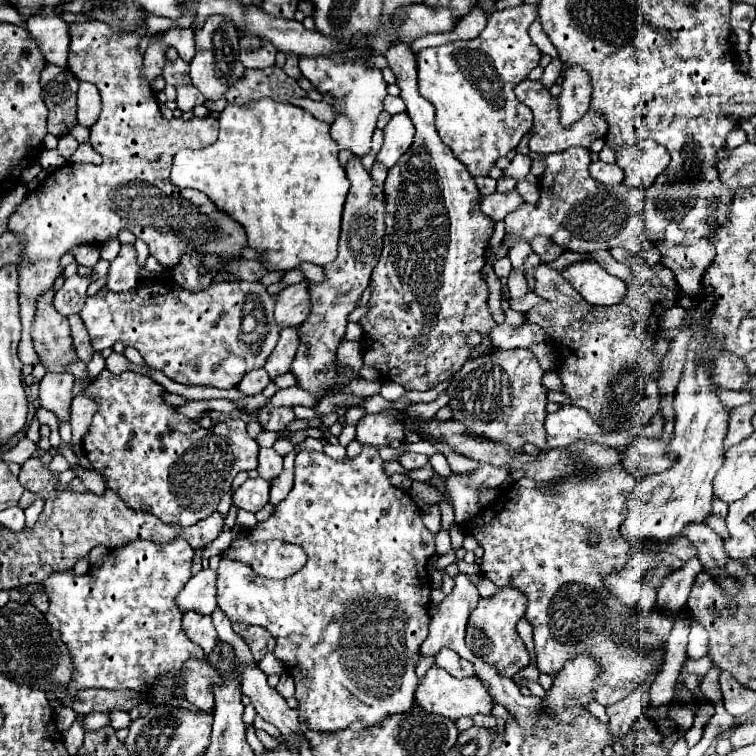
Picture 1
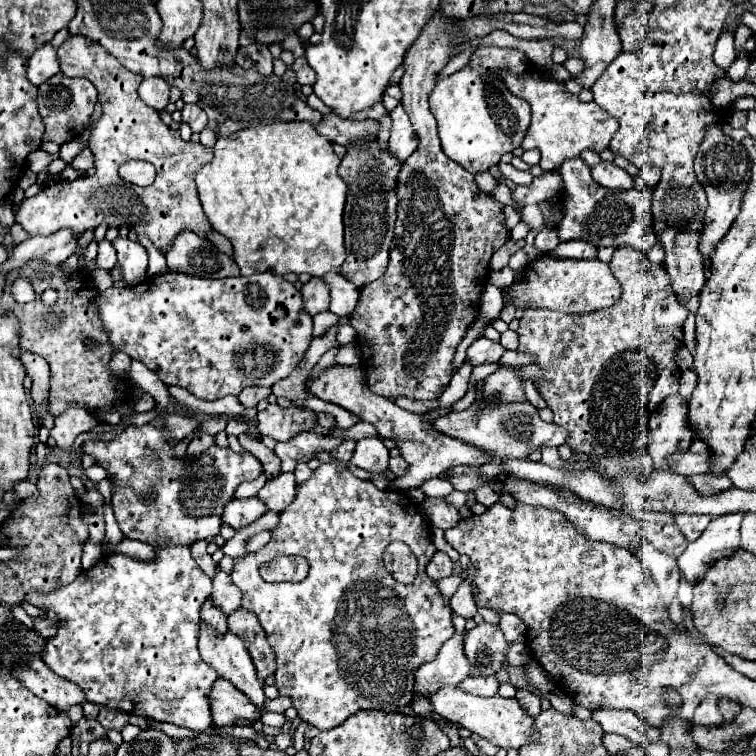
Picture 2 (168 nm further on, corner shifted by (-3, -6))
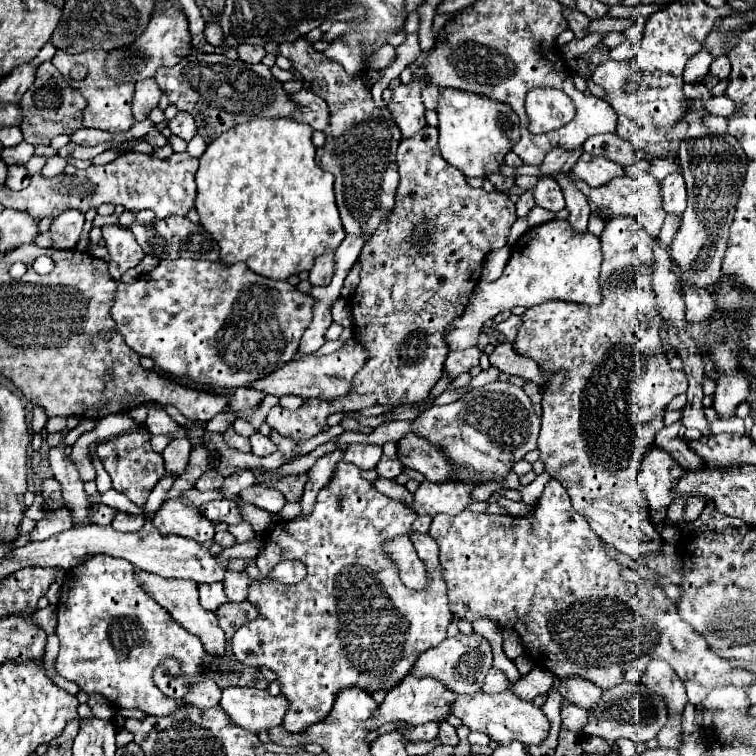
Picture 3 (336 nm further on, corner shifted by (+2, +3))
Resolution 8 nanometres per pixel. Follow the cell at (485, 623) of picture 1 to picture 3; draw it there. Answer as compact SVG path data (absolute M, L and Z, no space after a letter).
M457 633L455 637L447 637L445 641L441 641L437 647L427 649L427 653L423 653L415 667L411 669L413 675L435 675L437 679L443 679L443 683L447 683L447 687L451 687L451 691L455 693L475 693L481 689L481 683L487 675L487 671L491 669L493 663L493 655L491 655L491 645L489 641L479 635L479 633Z

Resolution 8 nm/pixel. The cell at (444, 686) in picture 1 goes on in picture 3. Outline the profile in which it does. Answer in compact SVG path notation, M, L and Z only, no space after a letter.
M509 689L495 695L483 691L477 691L473 695L457 695L457 699L451 705L451 711L471 731L481 731L489 735L493 741L497 741L499 745L509 745L513 741L521 741L523 745L539 745L549 733L549 721L543 715L543 711L535 707L531 701L519 699Z

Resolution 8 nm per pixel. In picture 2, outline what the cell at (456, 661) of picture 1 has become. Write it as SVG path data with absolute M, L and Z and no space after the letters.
M486 676L486 678L464 678L464 682L460 684L462 690L476 694L476 696L496 696L498 694L498 678L496 676Z

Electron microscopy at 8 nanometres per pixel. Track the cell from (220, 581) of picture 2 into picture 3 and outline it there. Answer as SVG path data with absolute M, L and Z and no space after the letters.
M225 573L223 585L225 585L225 595L229 597L229 601L243 601L247 599L247 583L249 575L243 573Z

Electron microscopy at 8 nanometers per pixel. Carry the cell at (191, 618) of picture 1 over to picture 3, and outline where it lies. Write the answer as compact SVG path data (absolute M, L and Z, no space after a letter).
M209 583L209 585L199 585L199 601L201 607L207 611L217 611L219 605L227 601L227 595L223 591L223 583Z

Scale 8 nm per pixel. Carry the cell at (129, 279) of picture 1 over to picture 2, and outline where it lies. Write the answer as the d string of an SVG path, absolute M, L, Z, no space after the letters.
M120 236L112 242L112 246L118 252L118 264L122 266L124 280L128 284L140 284L140 280L146 278L146 268L148 268L146 248L138 242Z

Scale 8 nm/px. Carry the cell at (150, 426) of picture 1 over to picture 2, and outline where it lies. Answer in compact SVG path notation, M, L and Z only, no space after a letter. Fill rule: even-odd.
M130 426L126 428L120 436L116 436L110 442L86 442L82 452L92 454L98 458L98 464L106 468L106 472L114 474L114 496L112 496L112 508L116 522L126 538L132 540L142 540L148 544L194 544L198 540L208 540L212 536L220 534L222 528L222 510L224 506L232 500L234 490L242 482L256 480L262 472L262 464L252 456L252 454L234 454L230 448L222 450L218 446L210 446L210 450L204 452L204 462L202 456L196 460L182 460L182 458L172 458L170 456L172 442L166 438L166 432L154 426ZM156 492L154 502L144 502L142 496L150 496Z

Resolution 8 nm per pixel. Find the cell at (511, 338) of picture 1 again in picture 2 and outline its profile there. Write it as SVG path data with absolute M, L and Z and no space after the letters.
M478 338L468 350L466 350L466 360L470 362L470 366L478 366L478 364L486 364L486 362L498 362L504 354L502 344L490 342L488 338Z

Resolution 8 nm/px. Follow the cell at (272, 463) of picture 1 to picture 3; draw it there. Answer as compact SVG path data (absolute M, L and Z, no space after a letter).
M257 431L257 433L253 433L249 439L251 439L251 447L253 447L253 453L255 453L255 455L259 455L259 457L265 457L265 455L271 455L273 451L277 451L275 443L273 443L269 437L261 435L259 431Z

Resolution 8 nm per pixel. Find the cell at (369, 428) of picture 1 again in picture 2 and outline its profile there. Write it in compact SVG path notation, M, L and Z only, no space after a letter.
M362 438L356 442L356 452L352 456L352 464L358 468L364 468L372 474L388 470L388 448L382 444L382 440L376 438Z

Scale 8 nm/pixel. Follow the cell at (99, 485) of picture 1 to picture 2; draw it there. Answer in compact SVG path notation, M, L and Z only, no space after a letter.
M104 504L104 516L106 516L106 540L110 542L110 548L112 548L112 544L116 544L116 542L118 542L120 538L124 538L124 536L122 536L120 528L118 528L118 524L116 524L116 520L114 520L112 508L106 506L106 504Z

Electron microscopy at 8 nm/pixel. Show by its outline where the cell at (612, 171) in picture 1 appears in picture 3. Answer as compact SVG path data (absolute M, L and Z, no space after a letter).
M587 151L579 157L579 163L575 163L575 167L571 169L571 173L577 179L589 183L591 187L599 187L599 185L611 181L613 177L625 175L623 167L617 165L615 161L609 161L609 159L599 157L599 155L591 155Z

